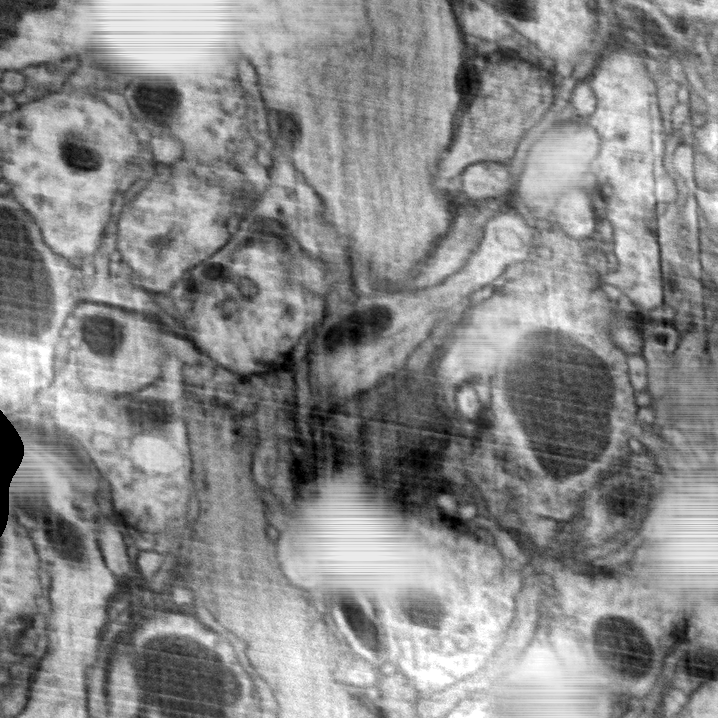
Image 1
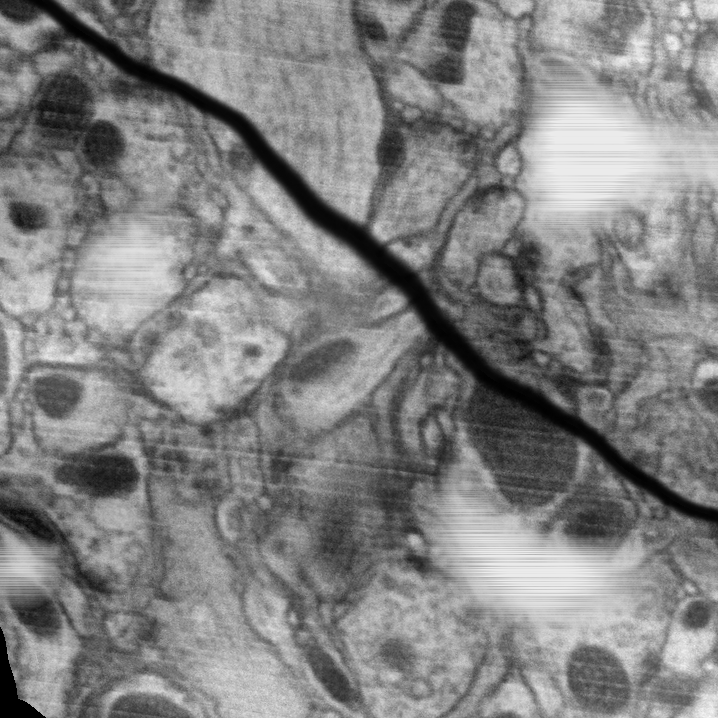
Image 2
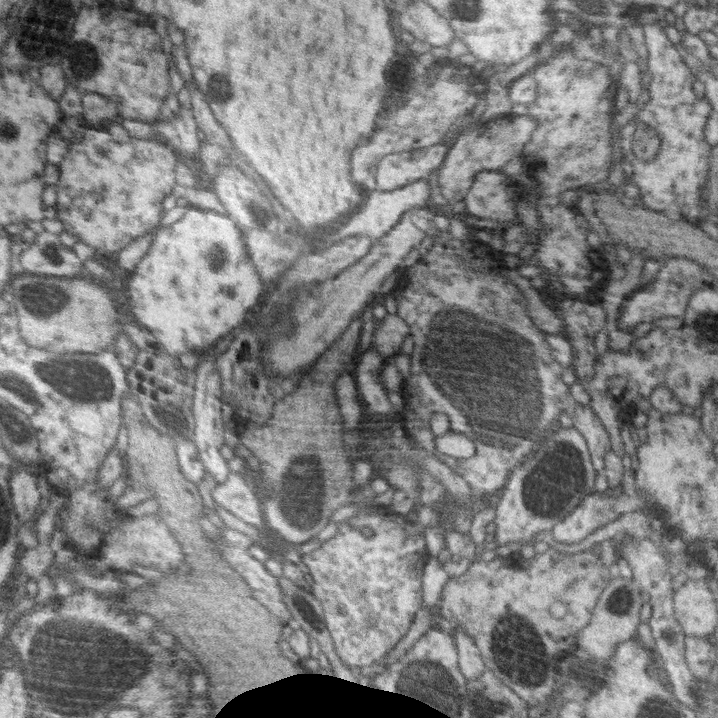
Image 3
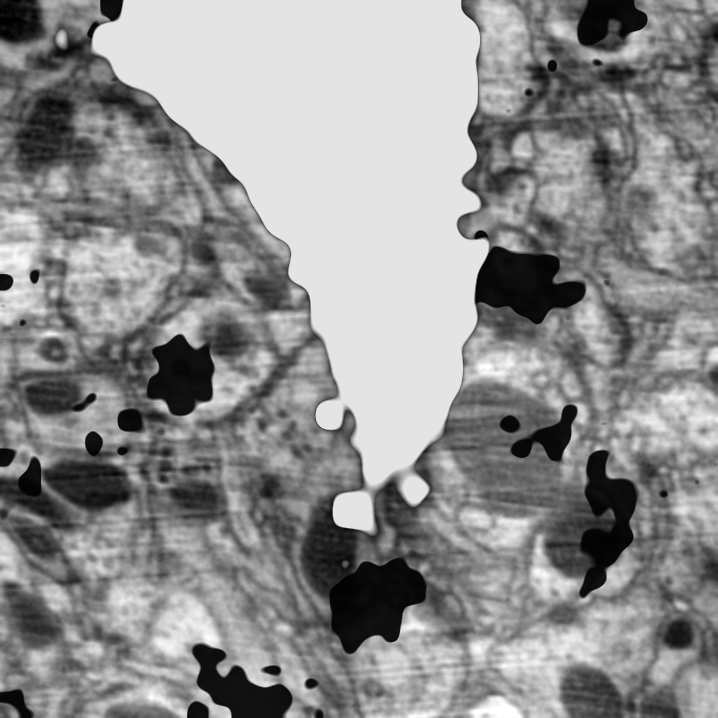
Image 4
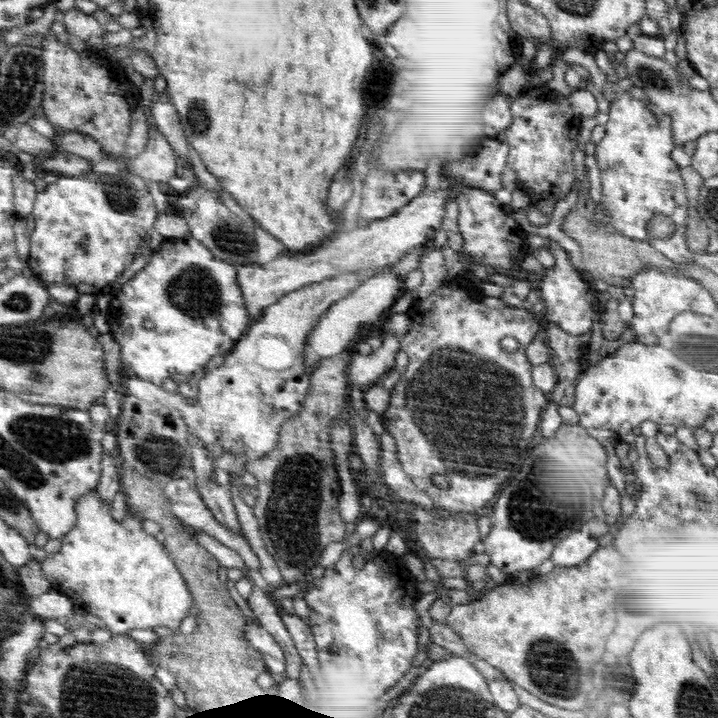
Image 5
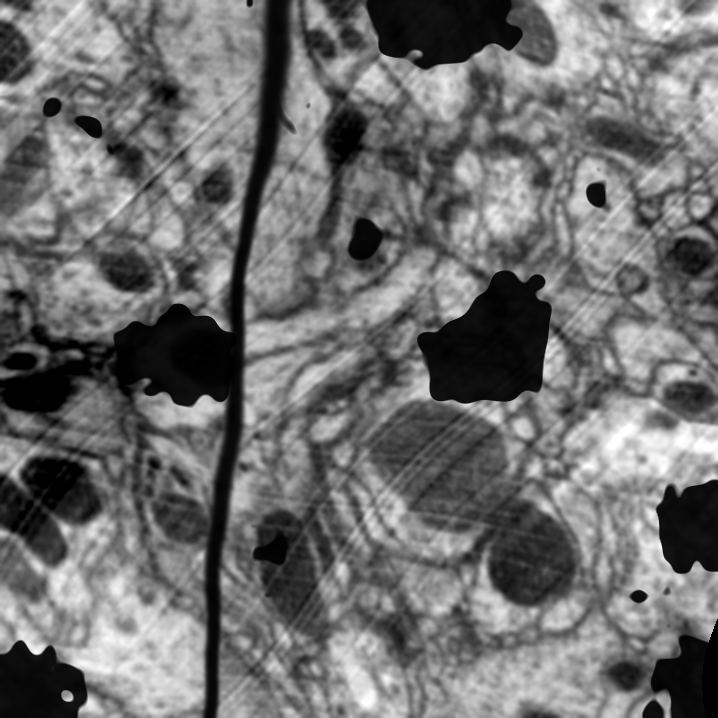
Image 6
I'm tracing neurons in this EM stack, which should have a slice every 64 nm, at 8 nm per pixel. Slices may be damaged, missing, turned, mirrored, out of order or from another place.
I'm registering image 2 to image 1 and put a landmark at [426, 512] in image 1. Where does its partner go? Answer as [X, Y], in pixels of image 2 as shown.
[393, 553]

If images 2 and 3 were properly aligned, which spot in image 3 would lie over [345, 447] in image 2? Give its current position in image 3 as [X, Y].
[304, 408]

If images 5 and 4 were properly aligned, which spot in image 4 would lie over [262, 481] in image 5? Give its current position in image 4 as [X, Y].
[297, 522]

